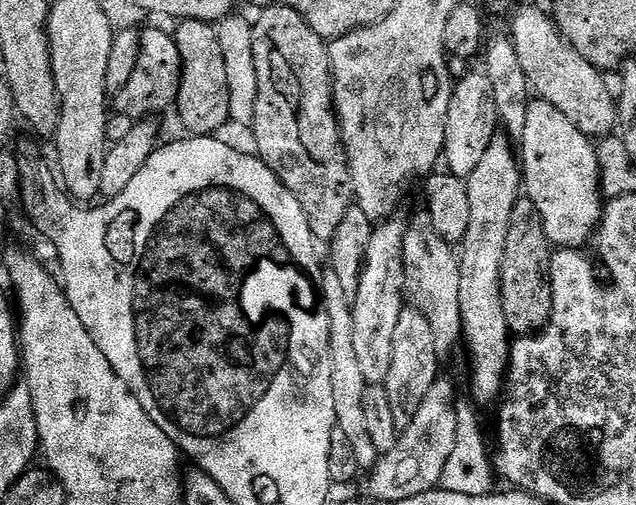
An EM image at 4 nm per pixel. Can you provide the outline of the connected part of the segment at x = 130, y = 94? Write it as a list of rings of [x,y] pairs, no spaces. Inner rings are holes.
[[[144,29],[140,38],[140,54],[138,67],[134,75],[130,75],[130,83],[126,87],[115,90],[114,109],[122,115],[128,115],[137,122],[141,119],[152,119],[163,109],[171,110],[176,104],[176,96],[180,90],[180,76],[184,70],[182,55],[176,46],[175,36],[164,29]]]

